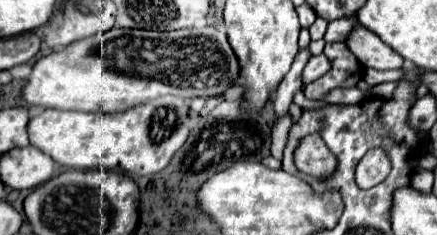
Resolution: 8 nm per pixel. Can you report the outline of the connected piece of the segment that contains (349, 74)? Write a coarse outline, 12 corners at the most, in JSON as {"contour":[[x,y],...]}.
{"contour":[[345,42],[325,44],[331,72],[305,86],[309,100],[355,86],[361,64]]}

